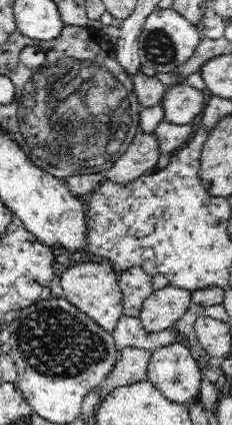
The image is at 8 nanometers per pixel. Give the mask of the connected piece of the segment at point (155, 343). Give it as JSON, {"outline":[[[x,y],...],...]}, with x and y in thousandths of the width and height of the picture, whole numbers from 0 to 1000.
{"outline":[[[539,739],[513,748],[483,788],[504,824],[526,824],[539,814],[591,814],[659,828],[746,807],[780,807],[780,793],[746,769],[642,781],[608,767],[599,746]]]}

